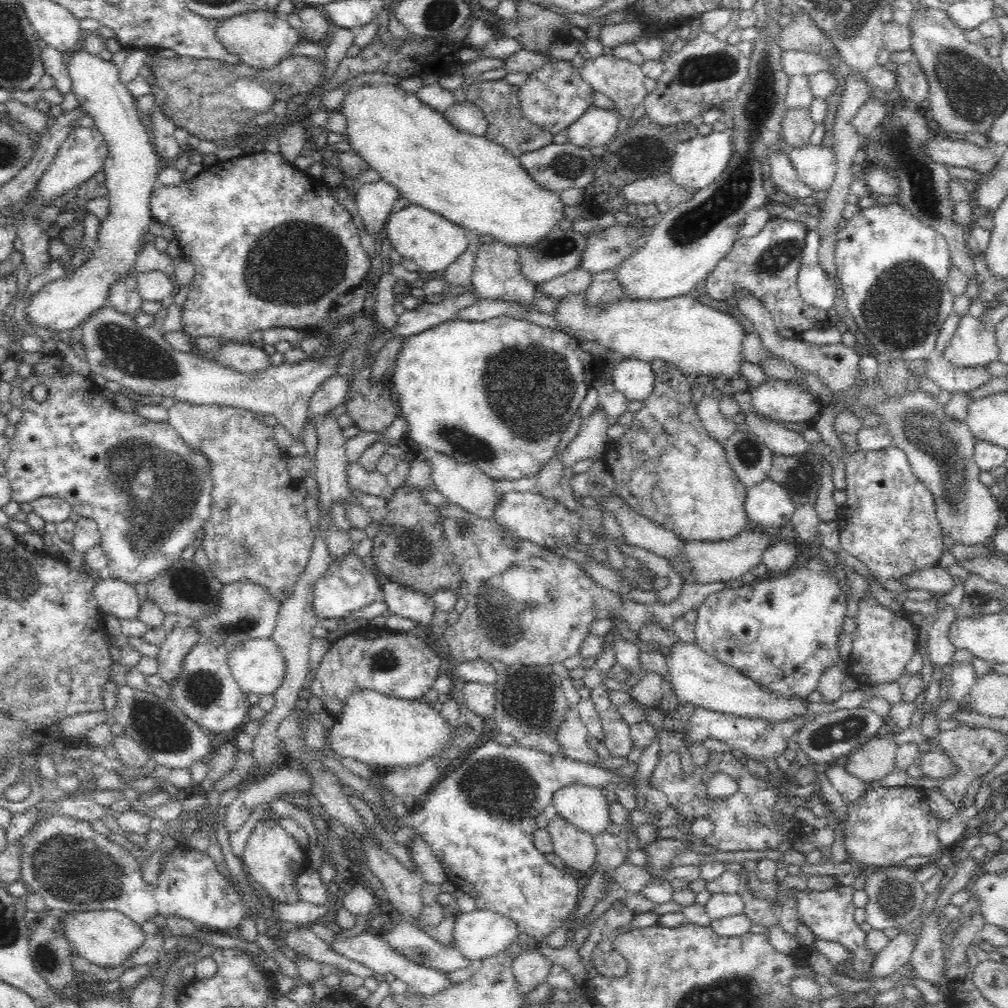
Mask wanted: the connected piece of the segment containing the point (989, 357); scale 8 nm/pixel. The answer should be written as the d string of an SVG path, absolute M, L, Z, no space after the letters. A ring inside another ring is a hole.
M968 313L959 320L954 336L942 357L958 367L976 368L996 361L998 353L995 329L986 327L981 319L974 318Z

